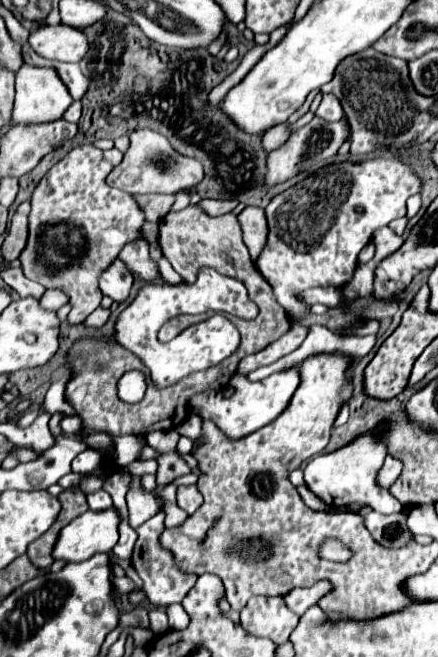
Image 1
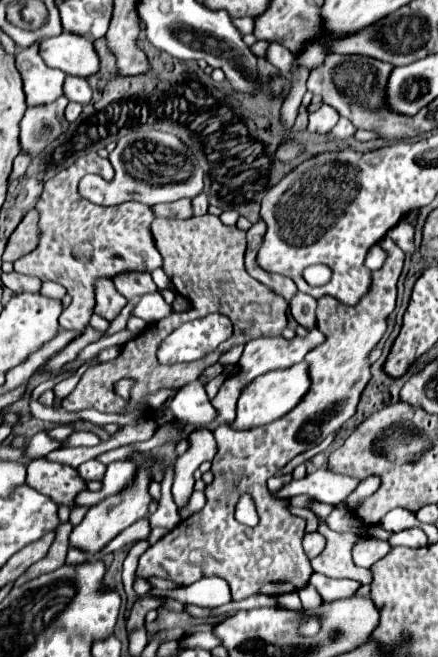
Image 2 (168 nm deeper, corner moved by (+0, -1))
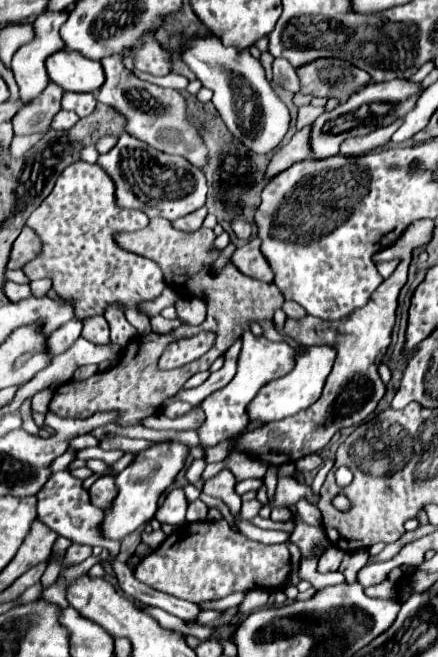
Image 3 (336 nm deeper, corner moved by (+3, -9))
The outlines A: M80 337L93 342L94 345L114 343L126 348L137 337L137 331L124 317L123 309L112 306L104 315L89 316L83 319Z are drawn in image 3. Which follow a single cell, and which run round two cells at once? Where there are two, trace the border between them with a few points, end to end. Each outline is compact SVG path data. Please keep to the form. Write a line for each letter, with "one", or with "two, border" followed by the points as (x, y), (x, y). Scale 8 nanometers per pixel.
A: two, border (103, 315), (107, 322), (111, 342)

